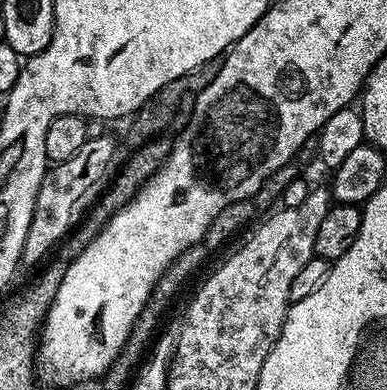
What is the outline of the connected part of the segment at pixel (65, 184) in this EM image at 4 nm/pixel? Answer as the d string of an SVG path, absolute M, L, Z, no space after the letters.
M101 134L98 138L97 135L91 136L85 141L83 148L79 148L79 152L71 156L71 160L52 163L46 169L43 180L39 184L39 192L35 196L31 228L27 228L27 240L23 244L22 267L33 265L36 267L44 263L50 251L77 226L85 205L90 201L89 193L104 180L116 150L116 144L107 135Z

